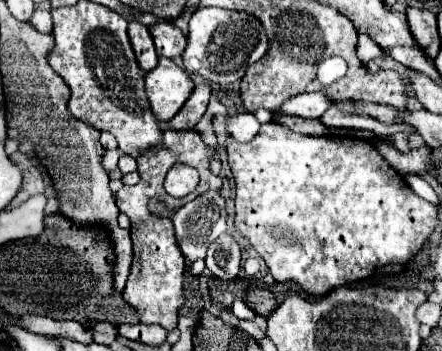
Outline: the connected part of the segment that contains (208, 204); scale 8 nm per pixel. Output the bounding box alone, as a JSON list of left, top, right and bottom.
[171,193,225,259]

